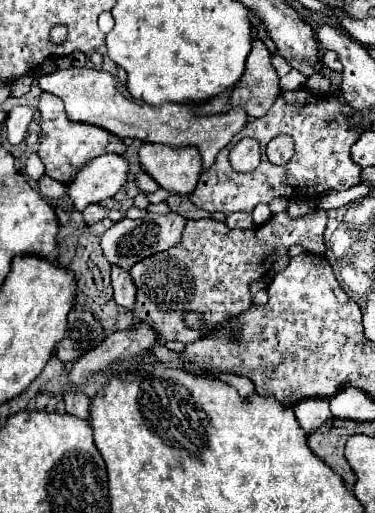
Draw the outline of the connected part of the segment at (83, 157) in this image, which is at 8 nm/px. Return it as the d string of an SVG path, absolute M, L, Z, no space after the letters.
M41 95L41 103L39 103L39 113L41 113L41 141L39 141L39 157L45 165L45 173L59 181L59 183L71 183L75 179L75 173L83 167L83 163L87 163L93 157L99 157L103 153L117 153L123 155L125 153L125 145L119 137L111 135L109 131L103 131L99 127L91 127L87 123L71 123L65 117L65 109L63 109L63 101L55 99L55 95Z

